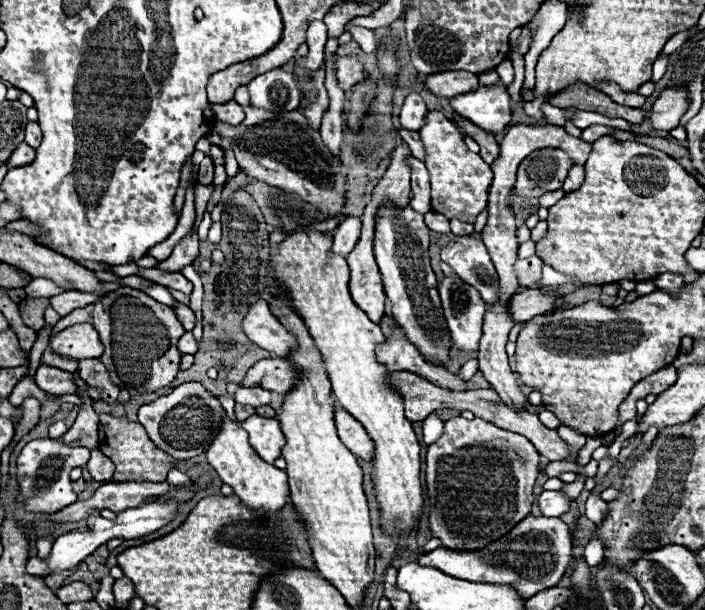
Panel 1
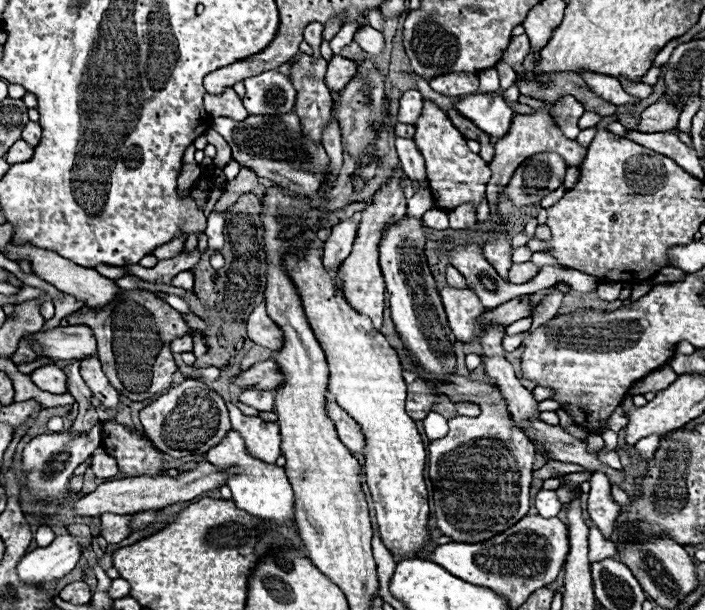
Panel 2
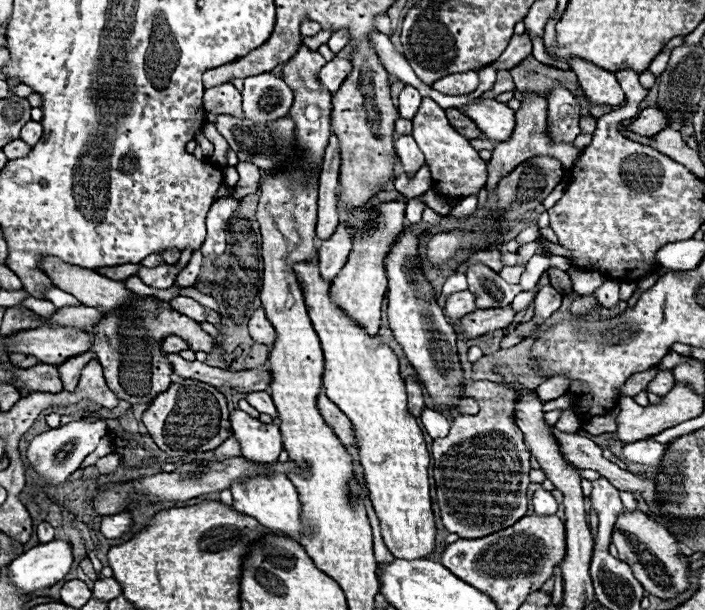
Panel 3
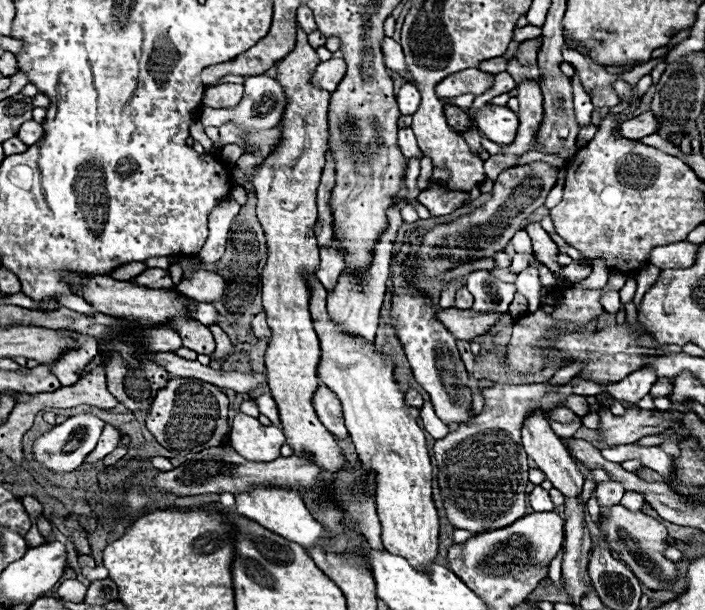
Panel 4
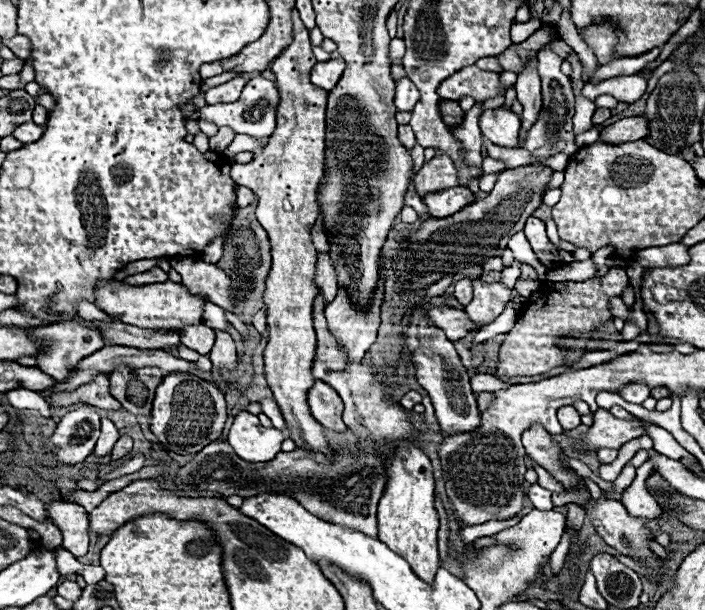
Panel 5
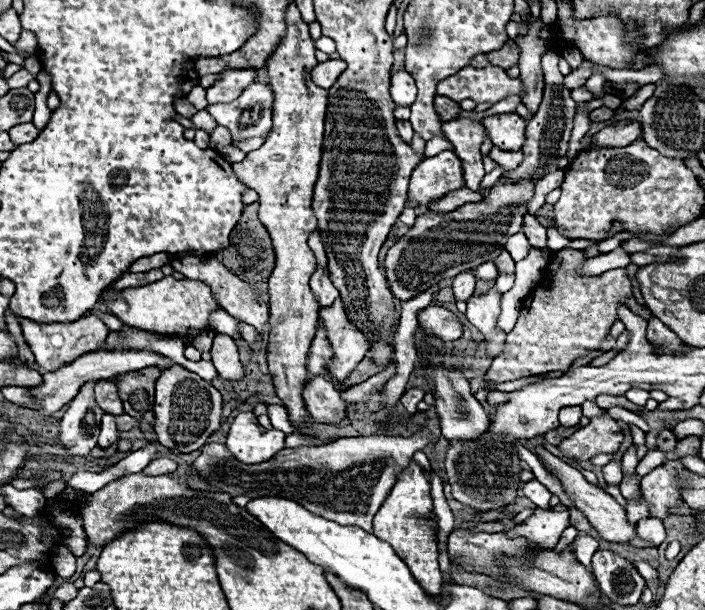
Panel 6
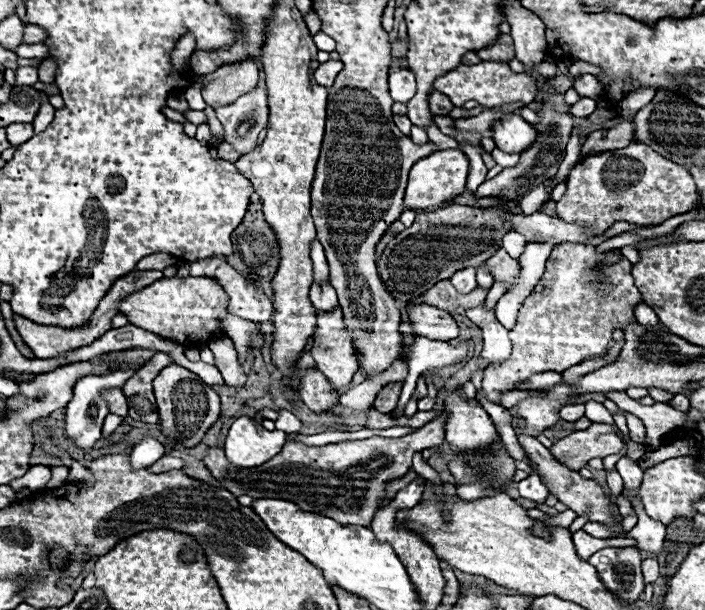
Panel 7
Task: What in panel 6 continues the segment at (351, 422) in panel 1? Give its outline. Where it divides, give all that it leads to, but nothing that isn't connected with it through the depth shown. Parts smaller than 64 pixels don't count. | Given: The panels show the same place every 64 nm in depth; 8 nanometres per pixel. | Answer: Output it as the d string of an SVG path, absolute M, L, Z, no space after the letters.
M314 376L304 384L302 398L306 410L318 422L340 422L344 418L344 402L340 400L340 390L324 376Z

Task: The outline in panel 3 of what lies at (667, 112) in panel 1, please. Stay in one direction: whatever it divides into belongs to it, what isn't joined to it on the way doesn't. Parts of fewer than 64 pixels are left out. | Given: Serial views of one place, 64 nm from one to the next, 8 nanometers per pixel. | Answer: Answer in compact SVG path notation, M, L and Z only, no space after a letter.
M652 106L652 108L642 110L638 114L638 118L630 126L626 126L626 130L632 134L638 134L638 136L654 136L660 130L664 130L666 126L668 126L668 120L666 120L664 112L656 110L656 106Z

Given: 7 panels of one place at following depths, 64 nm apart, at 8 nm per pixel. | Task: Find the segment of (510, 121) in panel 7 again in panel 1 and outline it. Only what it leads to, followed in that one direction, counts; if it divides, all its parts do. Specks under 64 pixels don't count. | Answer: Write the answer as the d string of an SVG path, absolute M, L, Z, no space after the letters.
M502 82L492 88L480 86L472 94L460 94L460 98L450 98L450 106L456 114L472 120L478 128L500 134L512 120L510 96Z

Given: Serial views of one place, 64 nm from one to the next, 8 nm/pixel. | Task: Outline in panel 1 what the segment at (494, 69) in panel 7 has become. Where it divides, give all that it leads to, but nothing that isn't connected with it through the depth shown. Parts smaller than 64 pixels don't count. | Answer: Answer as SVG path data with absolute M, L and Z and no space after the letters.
M450 70L444 74L432 74L424 78L424 86L440 98L452 98L458 94L472 92L480 86L478 76L472 72L462 72L462 70Z

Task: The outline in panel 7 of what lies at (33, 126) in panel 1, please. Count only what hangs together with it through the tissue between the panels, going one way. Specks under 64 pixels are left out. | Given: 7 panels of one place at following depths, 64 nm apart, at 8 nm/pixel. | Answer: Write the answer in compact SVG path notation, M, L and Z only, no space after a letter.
M10 124L6 126L6 136L12 146L20 146L34 136L34 130L32 130L32 124Z

